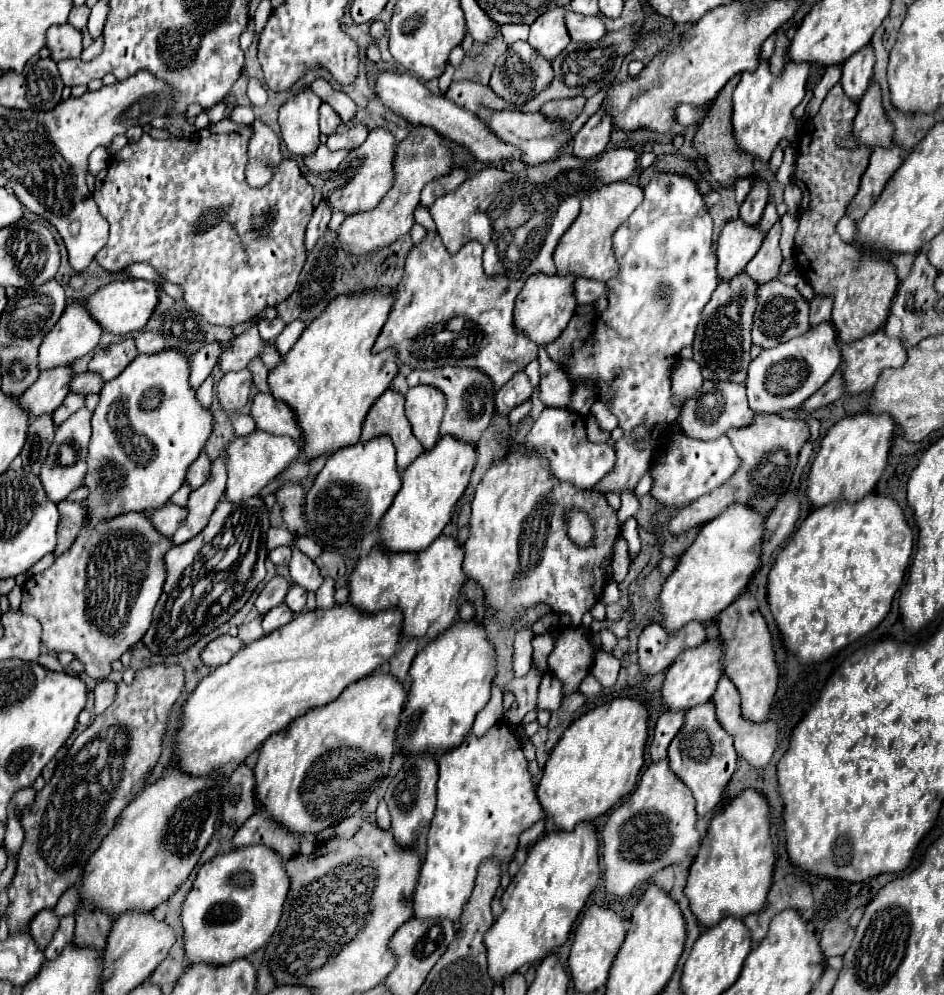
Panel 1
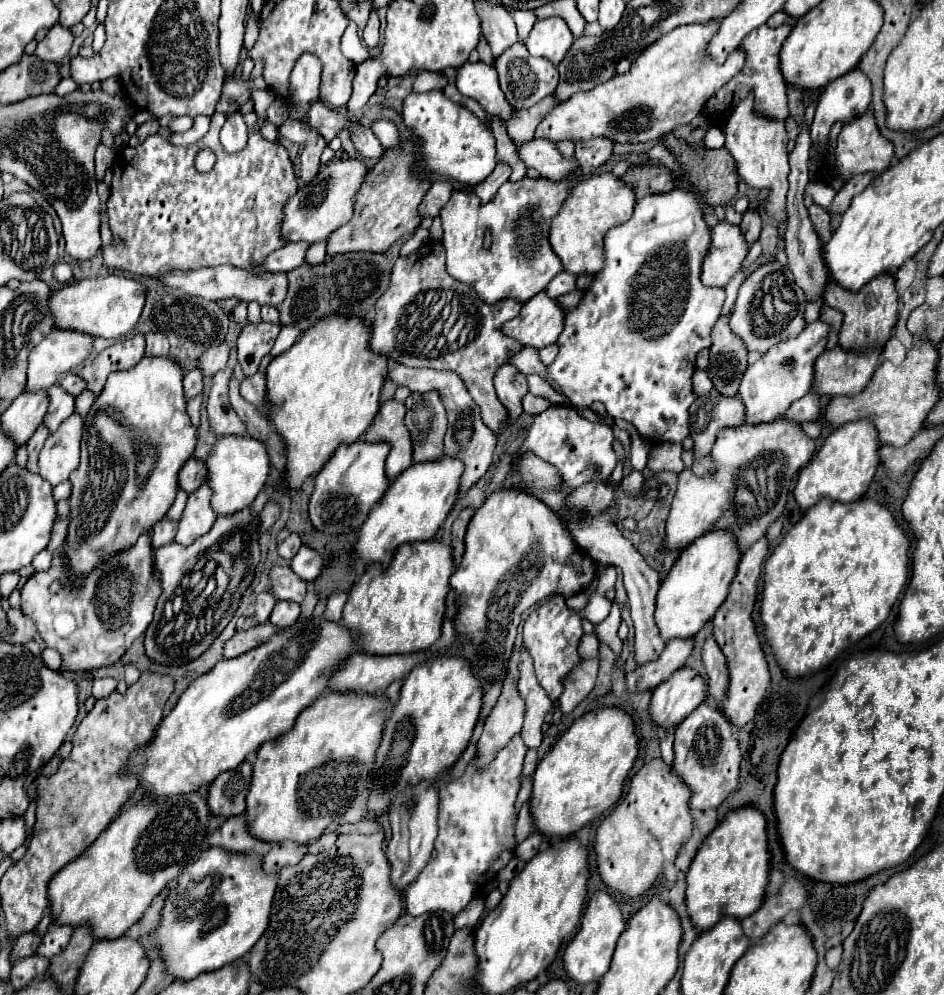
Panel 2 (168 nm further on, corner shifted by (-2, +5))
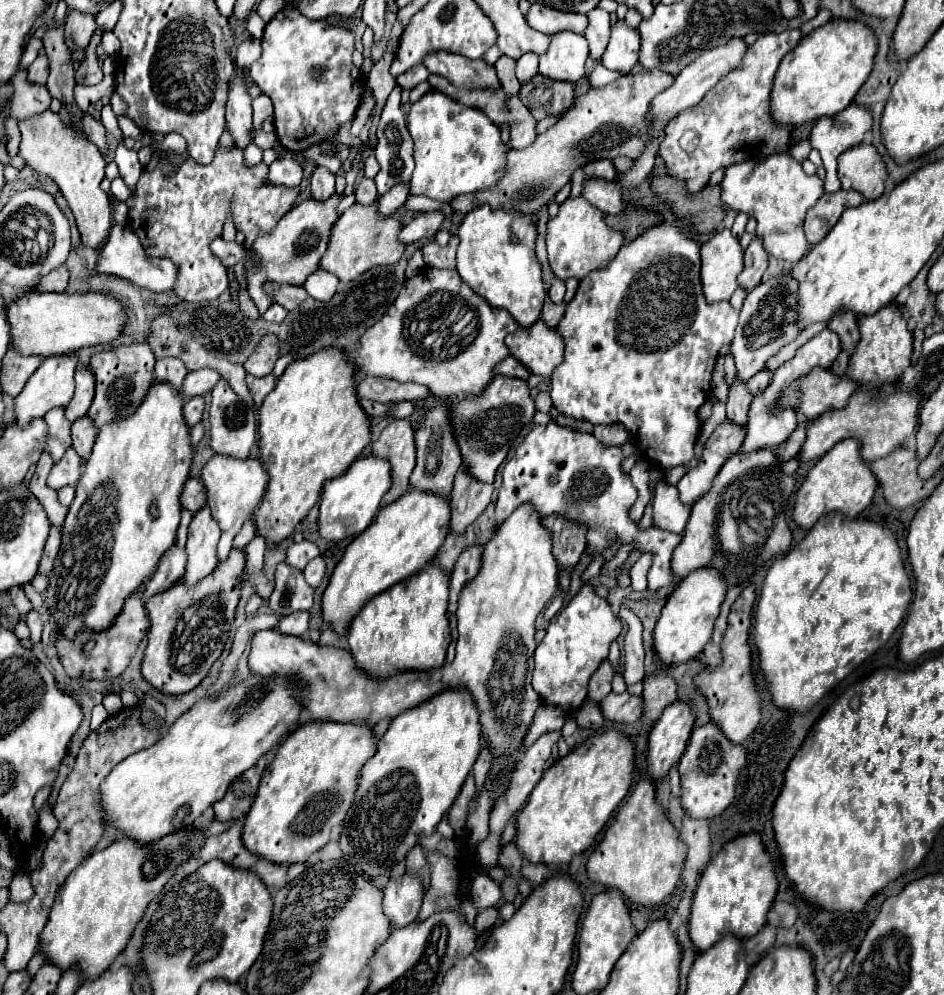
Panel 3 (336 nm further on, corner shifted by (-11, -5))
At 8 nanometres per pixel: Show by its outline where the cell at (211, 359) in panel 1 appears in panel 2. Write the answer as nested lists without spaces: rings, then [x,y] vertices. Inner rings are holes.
[[[193,367],[191,371],[185,373],[183,387],[185,387],[185,397],[187,397],[187,399],[191,399],[191,397],[195,397],[197,393],[201,393],[201,389],[203,389],[203,373],[201,373],[199,367]]]

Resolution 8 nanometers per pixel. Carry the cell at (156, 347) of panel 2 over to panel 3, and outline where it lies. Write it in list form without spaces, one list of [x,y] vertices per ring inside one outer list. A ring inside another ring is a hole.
[[[160,359],[156,361],[156,381],[160,383],[168,383],[174,389],[180,389],[184,377],[186,377],[188,369],[184,367],[184,363],[180,359]]]

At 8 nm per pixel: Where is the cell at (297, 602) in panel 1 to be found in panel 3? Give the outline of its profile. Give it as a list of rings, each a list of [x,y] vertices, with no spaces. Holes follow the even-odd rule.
[[[280,563],[276,567],[274,581],[276,581],[276,587],[268,601],[272,613],[284,617],[296,611],[308,611],[312,607],[314,589],[306,583],[300,569]]]

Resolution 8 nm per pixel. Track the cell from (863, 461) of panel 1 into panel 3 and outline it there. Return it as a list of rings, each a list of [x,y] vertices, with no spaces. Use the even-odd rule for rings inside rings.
[[[840,441],[824,457],[820,457],[818,463],[804,477],[802,485],[796,491],[792,517],[796,525],[806,531],[812,529],[816,521],[830,511],[838,511],[848,519],[854,519],[860,511],[864,511],[870,505],[876,487],[876,477],[872,475],[870,467],[860,459],[860,441]]]

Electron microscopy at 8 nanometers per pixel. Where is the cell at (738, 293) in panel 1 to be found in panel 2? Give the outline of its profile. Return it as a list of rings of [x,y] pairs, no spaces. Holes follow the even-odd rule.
[[[733,311],[729,315],[719,317],[715,327],[713,327],[711,347],[709,347],[709,367],[707,367],[707,373],[709,373],[709,379],[713,381],[713,387],[723,395],[735,395],[737,393],[741,379],[743,379],[743,373],[747,369],[747,347],[741,341],[741,337],[737,337],[731,331],[731,325],[729,325],[731,315],[733,315]]]

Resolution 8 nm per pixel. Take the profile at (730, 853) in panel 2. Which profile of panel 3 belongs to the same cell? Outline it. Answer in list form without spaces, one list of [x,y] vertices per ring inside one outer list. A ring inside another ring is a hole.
[[[748,833],[726,843],[702,873],[692,899],[688,933],[694,947],[698,951],[708,951],[724,935],[734,935],[738,939],[756,935],[766,925],[766,913],[774,903],[776,889],[774,867],[764,851],[760,835]]]

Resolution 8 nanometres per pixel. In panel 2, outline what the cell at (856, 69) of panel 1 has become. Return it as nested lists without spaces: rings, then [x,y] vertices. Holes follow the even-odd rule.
[[[851,69],[843,77],[829,83],[825,95],[815,111],[811,123],[813,143],[823,143],[835,121],[853,121],[863,115],[871,103],[871,81],[863,75],[861,69]]]

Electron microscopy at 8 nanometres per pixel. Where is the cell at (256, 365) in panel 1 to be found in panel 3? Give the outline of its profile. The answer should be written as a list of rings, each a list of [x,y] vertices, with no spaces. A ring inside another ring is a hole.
[[[334,195],[328,201],[314,201],[308,199],[300,205],[296,205],[294,209],[290,209],[278,223],[274,229],[270,231],[262,231],[258,233],[258,237],[252,243],[252,251],[258,257],[258,269],[256,271],[248,271],[246,279],[248,279],[248,293],[252,297],[252,301],[258,307],[258,313],[264,315],[266,309],[274,303],[272,295],[268,295],[262,285],[264,283],[278,283],[278,285],[304,285],[308,275],[312,275],[318,265],[320,265],[320,257],[324,255],[326,247],[328,247],[328,233],[332,229],[332,223],[336,223],[338,215],[336,215],[336,205],[342,199],[342,195]]]

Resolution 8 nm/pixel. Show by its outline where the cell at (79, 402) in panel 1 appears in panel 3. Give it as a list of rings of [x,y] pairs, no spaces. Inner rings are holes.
[[[56,407],[56,409],[48,411],[48,415],[44,415],[44,421],[48,425],[44,451],[50,453],[50,457],[52,457],[54,463],[58,463],[60,457],[64,455],[64,451],[72,445],[72,439],[70,439],[70,423],[64,417],[64,409],[62,407]]]

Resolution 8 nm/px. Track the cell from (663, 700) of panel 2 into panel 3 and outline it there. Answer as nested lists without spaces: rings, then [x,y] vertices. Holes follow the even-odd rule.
[[[676,701],[662,713],[662,717],[652,727],[648,737],[646,763],[648,775],[652,777],[654,783],[666,777],[670,769],[680,761],[690,739],[692,725],[694,715],[690,705]]]

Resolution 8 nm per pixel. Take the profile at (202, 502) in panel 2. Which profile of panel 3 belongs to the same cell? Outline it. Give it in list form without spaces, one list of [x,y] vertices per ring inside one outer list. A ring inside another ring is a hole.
[[[208,507],[200,509],[194,515],[188,531],[188,545],[186,545],[188,565],[184,573],[184,583],[188,587],[194,587],[198,581],[202,581],[216,569],[218,539],[220,539],[220,529],[216,527],[216,521],[210,517]]]

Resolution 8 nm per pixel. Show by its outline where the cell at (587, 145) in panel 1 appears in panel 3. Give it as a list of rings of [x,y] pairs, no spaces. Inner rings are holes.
[[[602,159],[600,163],[588,163],[584,167],[586,179],[604,179],[604,181],[614,181],[616,179],[616,169],[610,159]]]

